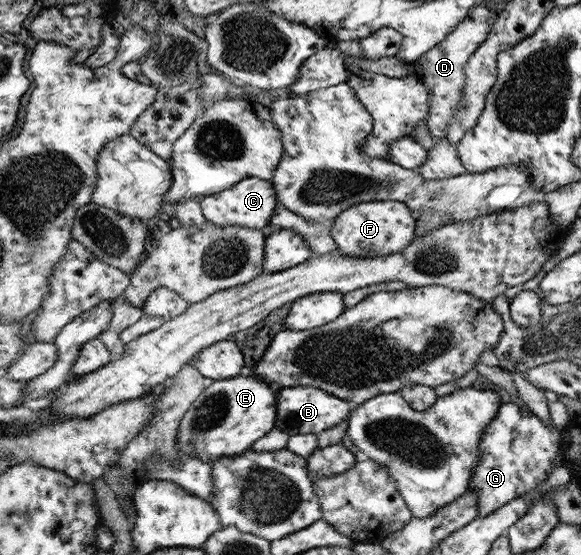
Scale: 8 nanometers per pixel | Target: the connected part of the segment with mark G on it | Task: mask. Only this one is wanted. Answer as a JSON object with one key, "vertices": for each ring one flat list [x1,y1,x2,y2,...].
{"vertices":[[513,402,502,404,497,418,482,436,482,455,478,456,474,475,470,476,468,492,479,493,479,517,491,515,547,480,563,441,560,435,531,411]]}

